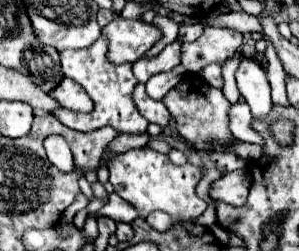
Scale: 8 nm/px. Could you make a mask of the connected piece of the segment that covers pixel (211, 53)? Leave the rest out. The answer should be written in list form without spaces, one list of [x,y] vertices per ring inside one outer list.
[[[211,27],[191,43],[183,43],[181,65],[187,71],[201,71],[209,63],[223,63],[233,57],[241,47],[243,35],[231,29]]]

